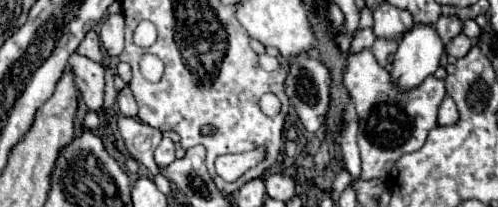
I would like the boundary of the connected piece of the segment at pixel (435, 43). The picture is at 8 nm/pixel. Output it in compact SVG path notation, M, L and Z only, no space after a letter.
M413 25L397 47L391 83L397 91L407 93L421 85L421 81L435 73L443 53L443 43L433 25Z

